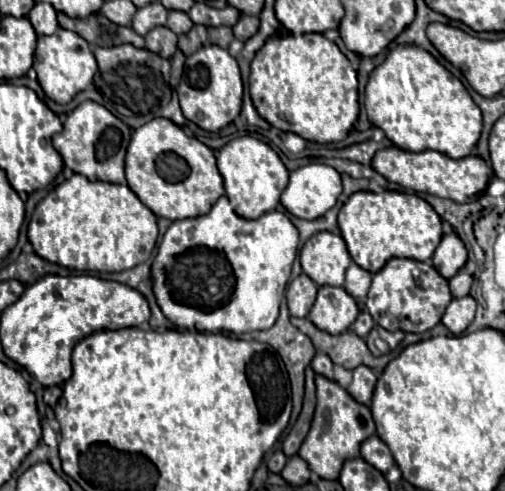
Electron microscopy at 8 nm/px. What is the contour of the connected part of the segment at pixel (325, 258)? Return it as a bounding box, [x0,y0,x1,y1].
[299,232,351,286]

